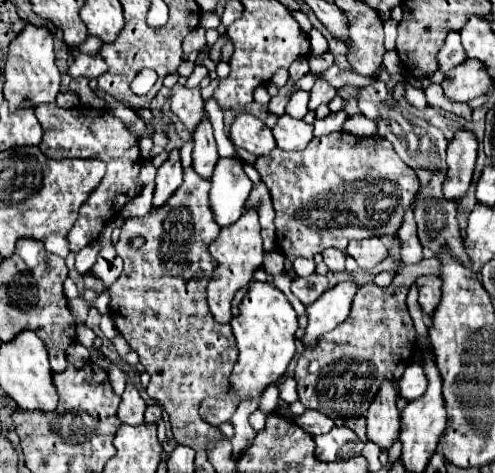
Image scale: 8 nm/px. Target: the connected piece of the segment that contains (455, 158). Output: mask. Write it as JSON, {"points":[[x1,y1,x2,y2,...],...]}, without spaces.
{"points":[[457,130,447,148,447,176,443,182,443,196,447,200,461,200,471,184,477,158,477,140,467,130]]}

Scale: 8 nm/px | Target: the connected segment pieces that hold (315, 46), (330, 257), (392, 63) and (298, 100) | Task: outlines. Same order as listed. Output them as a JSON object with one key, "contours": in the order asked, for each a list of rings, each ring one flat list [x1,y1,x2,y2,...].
{"contours":[[[313,28,309,32,309,36,311,36,311,56,319,56,319,54,327,52,327,40,317,28]],[[327,248,322,252,323,262,329,266,331,272,343,272,345,270,345,252,337,248]],[[387,52,383,56,383,68,387,72,401,72,401,60,395,52]],[[303,90,295,92,285,106,285,114,293,118,303,118,307,114,307,102,309,102,309,92,303,92]]]}

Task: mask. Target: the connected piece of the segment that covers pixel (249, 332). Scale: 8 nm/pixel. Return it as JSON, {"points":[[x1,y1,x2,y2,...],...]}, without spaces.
{"points":[[265,282,249,284,249,292,239,306,239,316,231,320,233,334,239,346,237,364,229,376,229,390,235,392,241,400,257,400,263,390,281,378,295,354,295,330,297,314,285,296]]}

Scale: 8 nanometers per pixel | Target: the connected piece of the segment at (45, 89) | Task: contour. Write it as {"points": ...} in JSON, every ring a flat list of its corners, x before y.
{"points":[[27,26,9,46,9,56,5,64,5,100,9,102,9,110,21,108,23,102,31,102,31,106,39,106,45,102,55,102,61,86,61,74,55,66,53,54,53,36,47,28]]}

